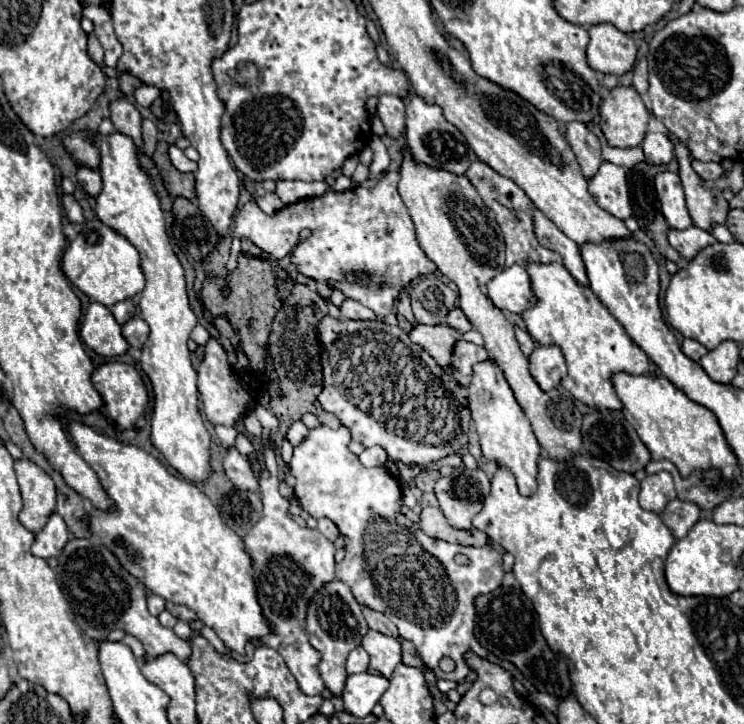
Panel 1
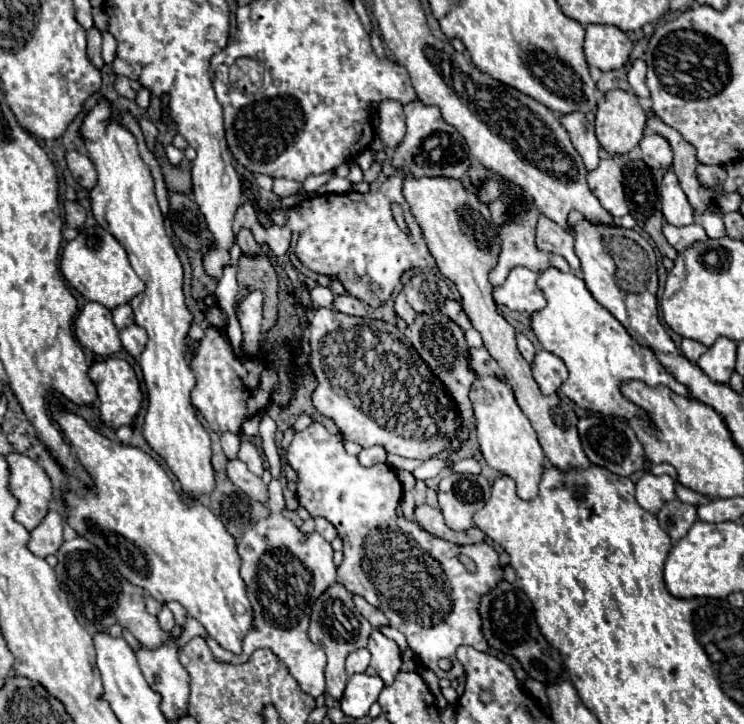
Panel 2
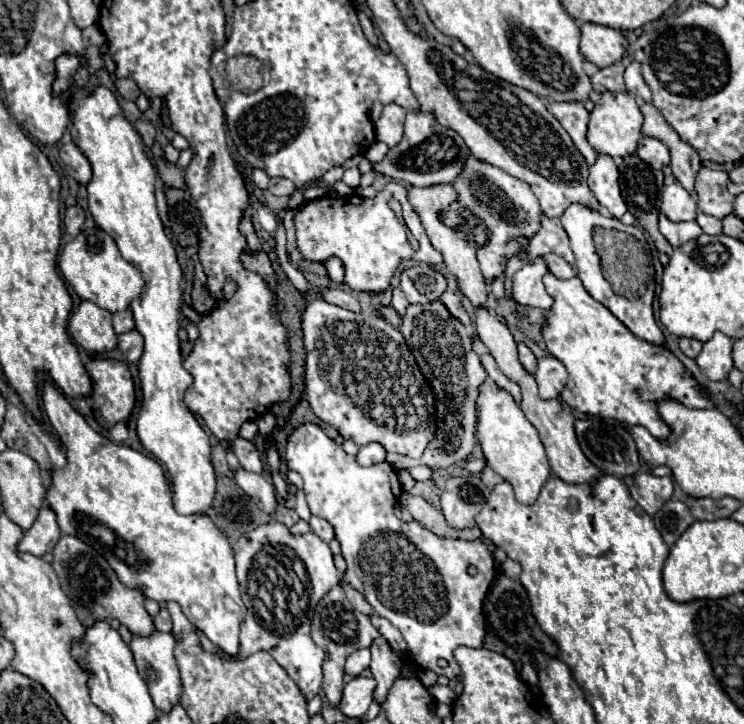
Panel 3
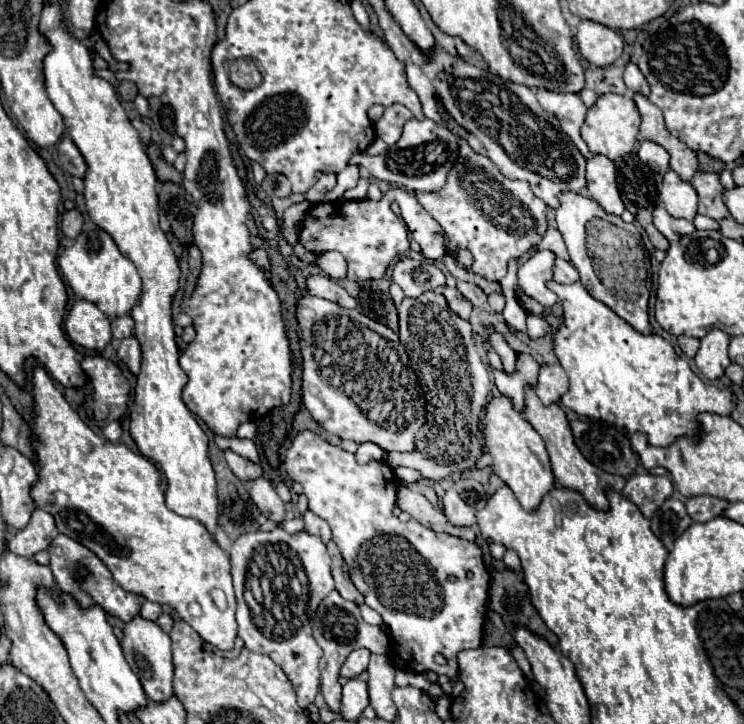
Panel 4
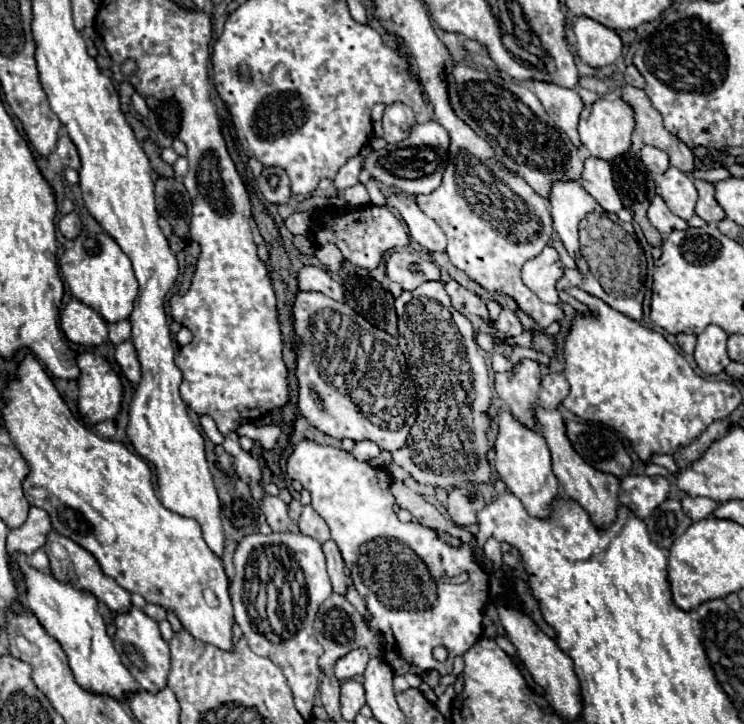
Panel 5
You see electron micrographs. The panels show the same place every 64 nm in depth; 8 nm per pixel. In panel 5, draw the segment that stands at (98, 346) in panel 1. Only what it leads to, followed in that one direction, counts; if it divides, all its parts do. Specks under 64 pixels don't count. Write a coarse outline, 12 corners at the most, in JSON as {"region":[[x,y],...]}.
{"region":[[70,300],[60,312],[64,336],[82,346],[108,338],[106,322]]}

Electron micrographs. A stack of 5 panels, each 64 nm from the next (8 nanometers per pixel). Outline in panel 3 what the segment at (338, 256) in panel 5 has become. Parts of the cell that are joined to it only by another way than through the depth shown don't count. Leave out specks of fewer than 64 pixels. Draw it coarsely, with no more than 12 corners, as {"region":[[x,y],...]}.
{"region":[[336,256],[324,260],[330,282],[340,286],[344,280],[344,264]]}

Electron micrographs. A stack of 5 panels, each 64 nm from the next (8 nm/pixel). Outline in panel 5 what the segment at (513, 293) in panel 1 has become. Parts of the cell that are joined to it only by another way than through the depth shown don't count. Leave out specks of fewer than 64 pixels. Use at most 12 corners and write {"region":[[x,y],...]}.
{"region":[[546,246],[522,268],[524,284],[544,302],[556,304],[556,282],[564,264]]}

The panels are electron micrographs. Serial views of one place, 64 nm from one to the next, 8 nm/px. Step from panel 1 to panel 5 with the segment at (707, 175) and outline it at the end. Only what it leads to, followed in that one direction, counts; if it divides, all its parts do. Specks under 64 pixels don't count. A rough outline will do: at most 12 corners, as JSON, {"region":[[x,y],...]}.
{"region":[[694,180],[696,214],[712,224],[726,214],[716,204],[714,184]]}

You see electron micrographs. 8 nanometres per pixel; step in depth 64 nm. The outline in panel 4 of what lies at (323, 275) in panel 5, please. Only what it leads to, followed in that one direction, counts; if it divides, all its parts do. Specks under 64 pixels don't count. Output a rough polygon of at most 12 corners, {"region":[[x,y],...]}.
{"region":[[328,276],[306,278],[306,294],[356,308],[356,300]]}

